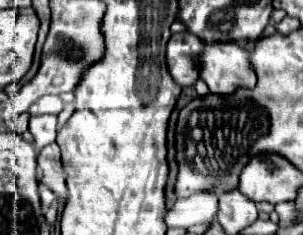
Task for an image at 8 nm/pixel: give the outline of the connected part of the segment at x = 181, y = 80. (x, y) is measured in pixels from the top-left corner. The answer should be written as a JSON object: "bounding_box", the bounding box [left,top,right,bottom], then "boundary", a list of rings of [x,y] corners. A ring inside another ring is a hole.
{"bounding_box":[167,33,203,87],"boundary":[[[175,33],[167,45],[167,67],[181,87],[193,87],[199,81],[199,53],[203,41],[193,33]]]}

